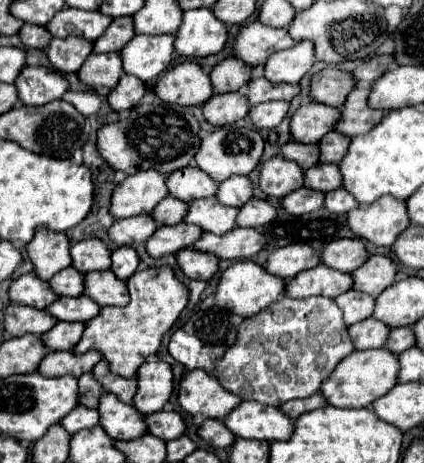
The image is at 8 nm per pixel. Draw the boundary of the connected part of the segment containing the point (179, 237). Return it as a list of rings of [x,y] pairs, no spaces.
[[[179,223],[175,227],[159,227],[159,231],[147,241],[147,251],[151,257],[177,253],[181,249],[191,247],[201,235],[203,229],[189,223]]]

